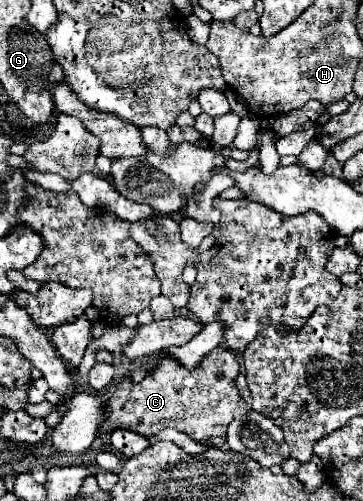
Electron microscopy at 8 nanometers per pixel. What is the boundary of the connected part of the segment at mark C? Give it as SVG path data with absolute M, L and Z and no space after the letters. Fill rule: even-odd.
M218 346L198 368L182 368L178 360L158 360L140 382L132 382L130 374L126 374L114 384L114 392L106 404L106 418L98 428L98 438L110 436L116 428L132 430L142 436L154 436L162 428L176 428L194 440L222 446L226 442L228 424L248 414L234 384L238 372L238 356Z

